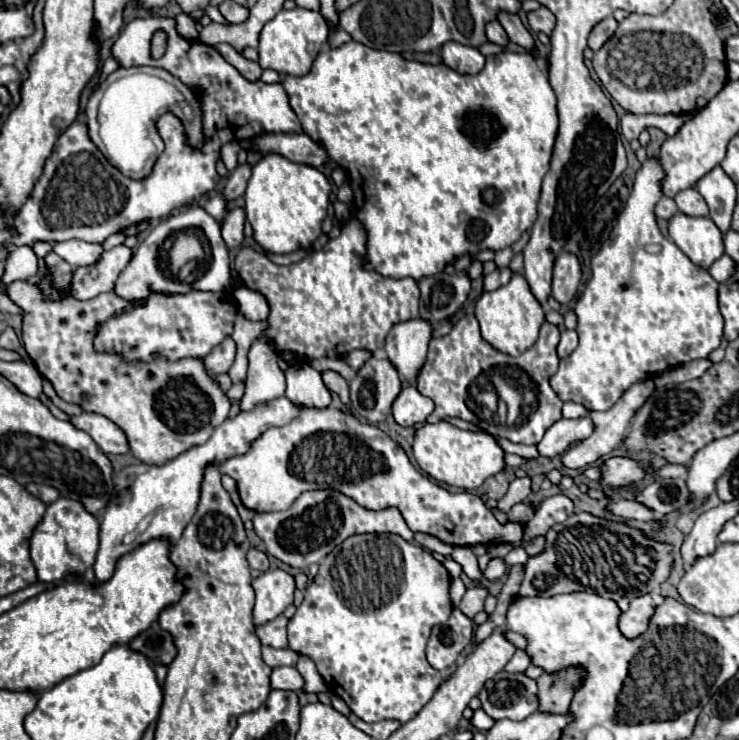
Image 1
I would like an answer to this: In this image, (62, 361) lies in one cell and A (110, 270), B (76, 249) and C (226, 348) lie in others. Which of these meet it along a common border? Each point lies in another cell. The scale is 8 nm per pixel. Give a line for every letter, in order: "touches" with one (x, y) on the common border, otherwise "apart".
A: touches (84, 299)
B: touches (63, 258)
C: touches (207, 369)

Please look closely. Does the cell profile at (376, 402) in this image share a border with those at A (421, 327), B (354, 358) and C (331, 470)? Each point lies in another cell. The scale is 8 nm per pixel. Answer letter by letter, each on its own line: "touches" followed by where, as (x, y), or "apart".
A: touches (392, 364)
B: touches (365, 361)
C: touches (354, 413)

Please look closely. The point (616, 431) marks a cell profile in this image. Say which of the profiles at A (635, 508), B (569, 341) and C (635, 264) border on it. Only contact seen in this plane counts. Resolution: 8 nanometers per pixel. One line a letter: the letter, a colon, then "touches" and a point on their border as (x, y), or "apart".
A: apart
B: apart
C: touches (622, 394)

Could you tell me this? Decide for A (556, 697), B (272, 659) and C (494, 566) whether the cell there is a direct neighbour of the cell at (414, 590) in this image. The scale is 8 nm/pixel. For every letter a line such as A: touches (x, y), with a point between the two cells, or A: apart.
A: apart
B: touches (294, 651)
C: apart

